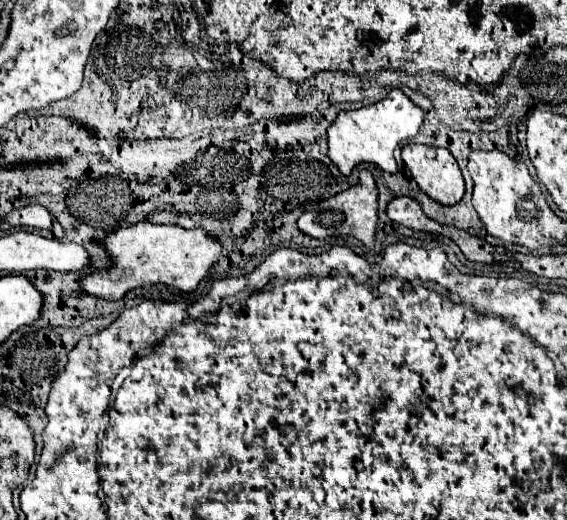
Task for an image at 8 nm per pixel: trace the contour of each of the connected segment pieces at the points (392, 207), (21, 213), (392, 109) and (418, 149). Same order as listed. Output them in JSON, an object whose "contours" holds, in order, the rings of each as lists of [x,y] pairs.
{"contours":[[[[395,197],[387,205],[385,213],[393,223],[399,223],[403,227],[409,227],[415,231],[425,231],[425,233],[437,233],[437,235],[447,237],[447,227],[425,217],[421,205],[411,197]]],[[[25,205],[21,209],[15,209],[7,215],[9,225],[29,225],[37,229],[51,229],[51,215],[43,205]]],[[[391,89],[389,95],[379,103],[355,111],[341,111],[337,115],[337,119],[327,131],[329,157],[343,175],[349,175],[351,169],[359,163],[375,163],[383,171],[395,173],[397,169],[393,169],[393,151],[397,143],[415,137],[421,125],[423,111],[401,89]]],[[[407,143],[401,157],[419,189],[433,201],[455,205],[463,197],[465,183],[457,161],[447,149]]]]}

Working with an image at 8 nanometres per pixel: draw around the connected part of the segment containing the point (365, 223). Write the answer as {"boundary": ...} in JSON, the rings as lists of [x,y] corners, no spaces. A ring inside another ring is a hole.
{"boundary":[[[361,169],[359,181],[353,187],[349,187],[349,189],[345,189],[329,199],[323,199],[311,211],[305,211],[297,219],[297,227],[299,227],[299,231],[303,231],[305,235],[311,235],[315,239],[349,235],[349,237],[359,239],[365,247],[373,249],[375,229],[377,229],[377,187],[375,187],[371,171]]]}

